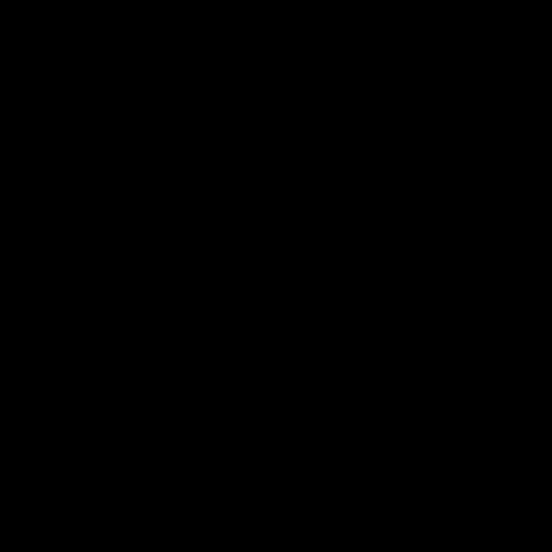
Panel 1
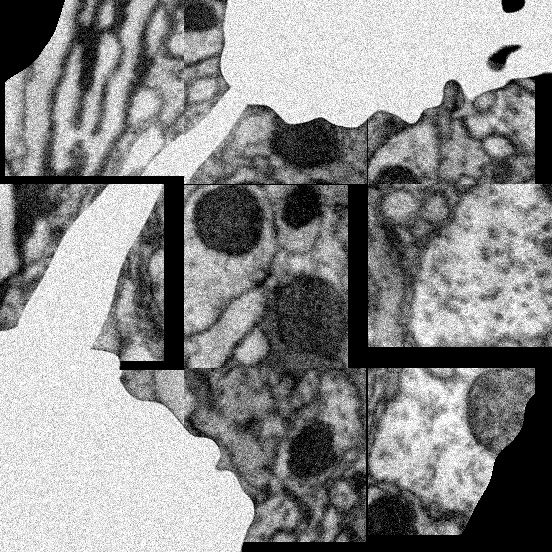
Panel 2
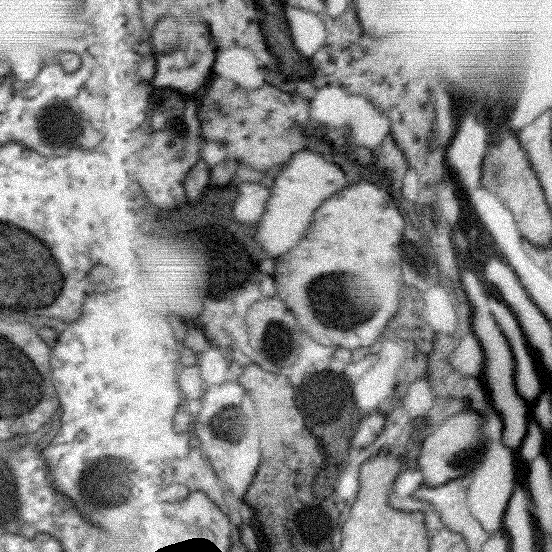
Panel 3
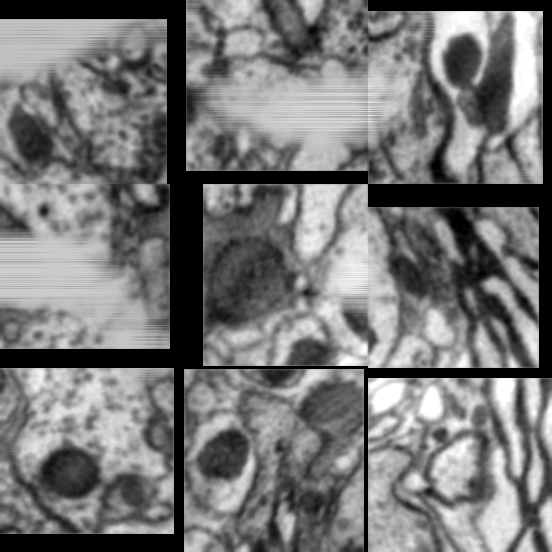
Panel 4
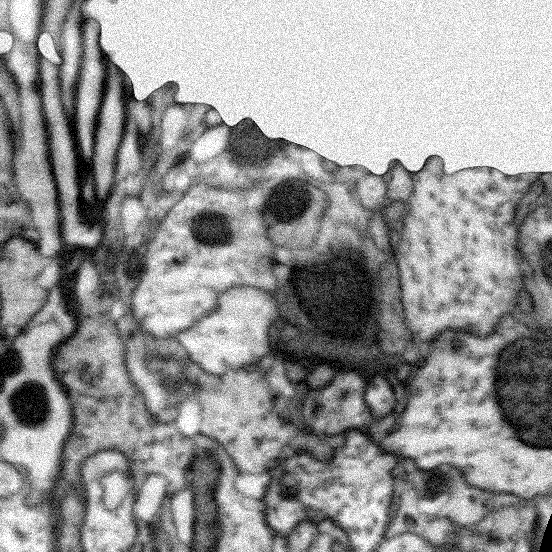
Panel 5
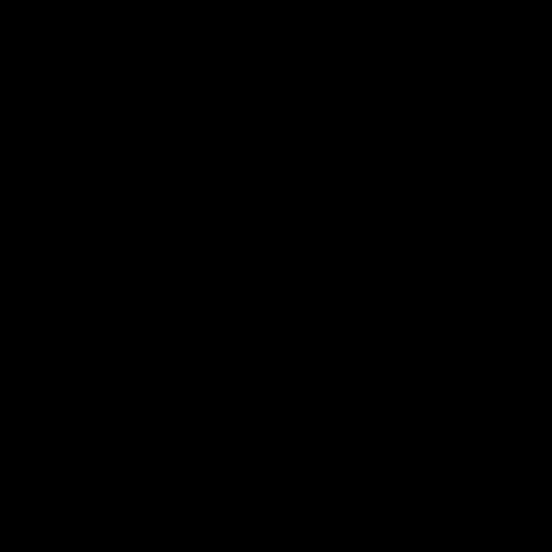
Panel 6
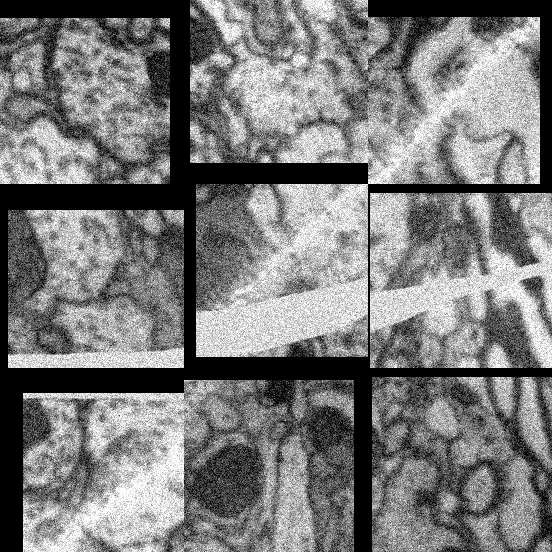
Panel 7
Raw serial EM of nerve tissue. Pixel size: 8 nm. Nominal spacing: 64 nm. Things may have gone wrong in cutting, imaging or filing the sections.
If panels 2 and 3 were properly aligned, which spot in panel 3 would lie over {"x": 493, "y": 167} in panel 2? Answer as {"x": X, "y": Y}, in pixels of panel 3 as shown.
{"x": 168, "y": 474}

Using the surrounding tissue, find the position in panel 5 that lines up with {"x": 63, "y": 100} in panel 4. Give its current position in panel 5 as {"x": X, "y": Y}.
{"x": 385, "y": 506}

